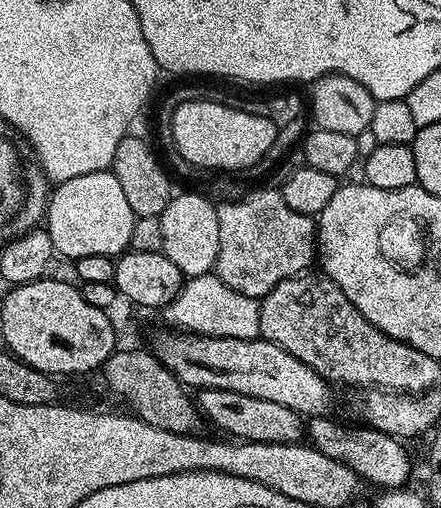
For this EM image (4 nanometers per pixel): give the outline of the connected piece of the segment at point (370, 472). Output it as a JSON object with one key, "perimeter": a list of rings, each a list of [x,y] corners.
{"perimeter":[[[327,416],[310,417],[306,421],[306,437],[313,449],[322,451],[330,459],[341,461],[359,475],[361,482],[380,485],[381,490],[399,489],[409,484],[412,461],[404,450],[405,442],[371,427],[364,429],[340,429],[328,422]]]}

